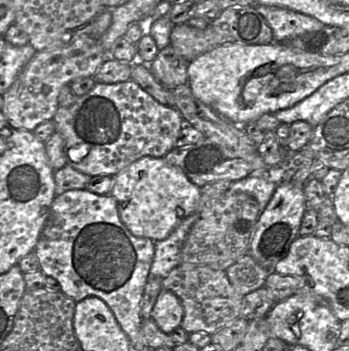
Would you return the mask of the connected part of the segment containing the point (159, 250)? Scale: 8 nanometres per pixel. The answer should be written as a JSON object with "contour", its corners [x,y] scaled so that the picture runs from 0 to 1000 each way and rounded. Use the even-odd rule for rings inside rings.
{"contour":[[[567,601],[527,624],[470,684],[441,687],[441,735],[430,786],[473,792],[484,775],[519,752],[519,718],[544,650],[567,624]]]}

